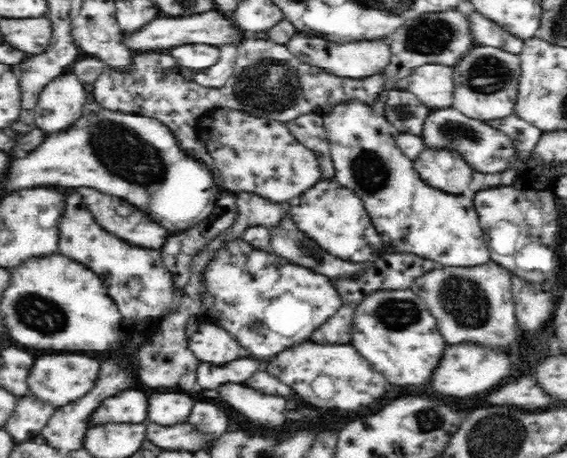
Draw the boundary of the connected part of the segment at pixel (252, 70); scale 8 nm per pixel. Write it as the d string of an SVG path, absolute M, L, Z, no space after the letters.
M245 41L237 49L239 59L235 63L234 73L223 87L203 87L195 83L192 72L174 61L167 51L149 51L135 55L127 69L113 69L106 65L95 81L93 97L107 111L157 118L171 129L178 147L185 155L203 161L207 169L215 169L216 173L217 166L195 131L203 113L225 107L245 110L255 117L271 118L285 124L309 113L324 116L330 112L329 107L333 109L335 105L345 102L359 101L374 107L380 101L380 96L388 91L389 77L385 75L365 77L363 81L325 77L325 71L301 63L283 45L271 41Z

